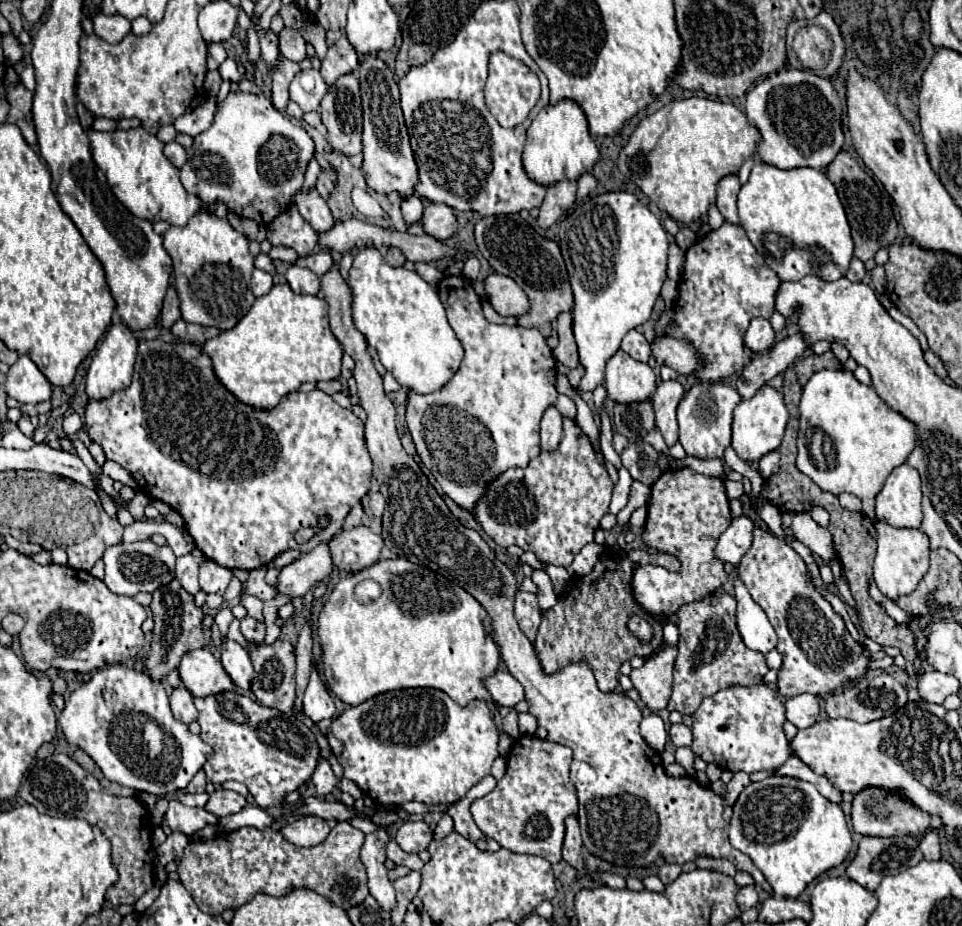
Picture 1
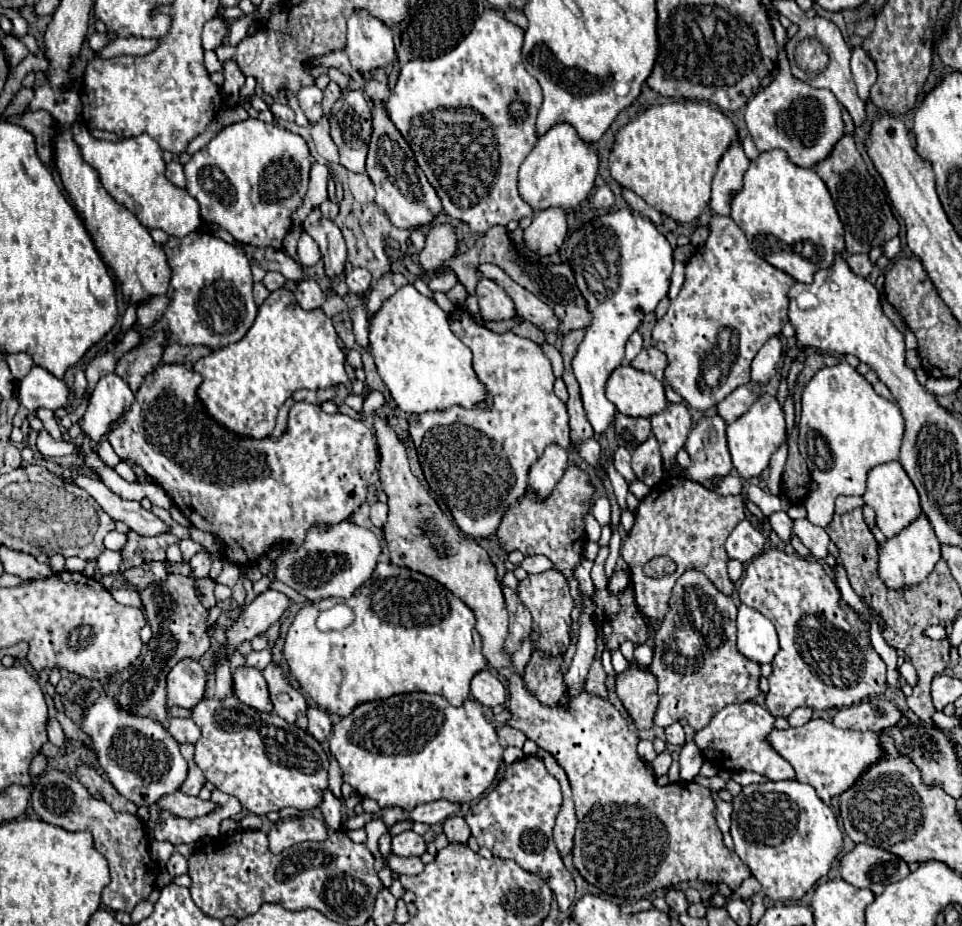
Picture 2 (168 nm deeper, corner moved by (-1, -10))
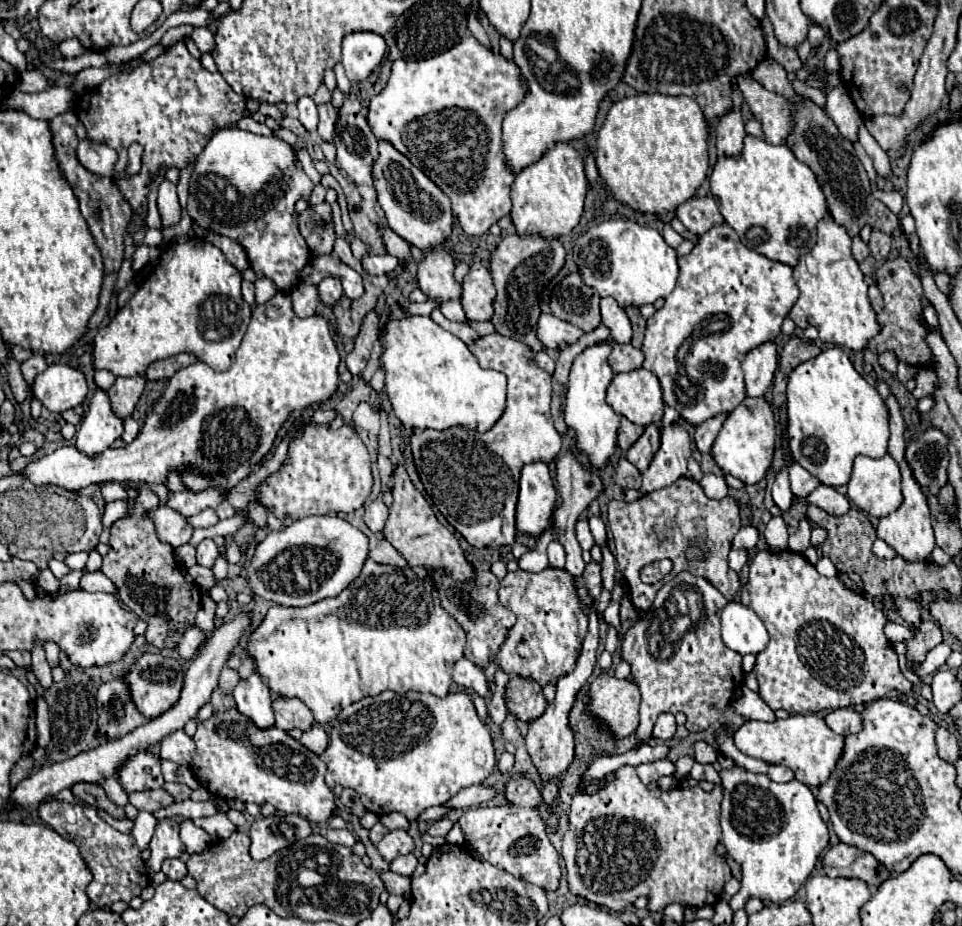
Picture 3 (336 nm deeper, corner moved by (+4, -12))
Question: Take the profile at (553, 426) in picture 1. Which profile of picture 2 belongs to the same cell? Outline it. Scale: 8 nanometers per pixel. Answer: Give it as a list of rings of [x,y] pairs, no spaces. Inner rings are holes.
[[[554,443],[548,445],[544,453],[530,467],[528,491],[532,491],[536,499],[546,499],[554,491],[566,467],[568,467],[568,453]]]

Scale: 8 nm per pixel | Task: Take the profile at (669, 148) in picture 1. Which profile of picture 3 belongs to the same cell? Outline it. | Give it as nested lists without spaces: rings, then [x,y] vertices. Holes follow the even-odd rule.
[[[635,95],[615,103],[597,135],[597,169],[607,189],[623,205],[655,215],[675,213],[679,205],[695,197],[709,171],[709,127],[701,107],[685,95]]]

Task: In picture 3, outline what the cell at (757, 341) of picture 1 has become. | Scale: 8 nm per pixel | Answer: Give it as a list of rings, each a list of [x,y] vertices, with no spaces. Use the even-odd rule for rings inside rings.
[[[763,343],[751,349],[741,363],[745,373],[747,397],[763,397],[777,369],[777,349],[773,343]]]

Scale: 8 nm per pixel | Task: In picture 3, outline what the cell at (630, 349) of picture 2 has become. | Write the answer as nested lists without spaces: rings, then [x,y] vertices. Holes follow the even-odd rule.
[[[601,299],[601,321],[605,327],[609,327],[615,343],[631,343],[631,323],[615,299]]]

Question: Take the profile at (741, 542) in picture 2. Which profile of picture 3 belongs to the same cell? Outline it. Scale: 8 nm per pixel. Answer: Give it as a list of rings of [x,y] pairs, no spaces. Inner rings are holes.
[[[741,527],[737,531],[737,535],[733,537],[733,543],[731,543],[731,549],[747,549],[751,551],[759,541],[759,533],[755,527]]]

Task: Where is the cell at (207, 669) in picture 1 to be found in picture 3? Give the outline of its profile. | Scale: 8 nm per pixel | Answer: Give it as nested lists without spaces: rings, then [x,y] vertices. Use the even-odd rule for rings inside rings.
[[[145,653],[135,661],[135,665],[131,665],[131,669],[125,675],[125,681],[131,685],[131,695],[135,697],[135,705],[139,705],[139,711],[145,717],[155,719],[179,701],[183,689],[183,667],[179,665],[179,661],[171,657]]]

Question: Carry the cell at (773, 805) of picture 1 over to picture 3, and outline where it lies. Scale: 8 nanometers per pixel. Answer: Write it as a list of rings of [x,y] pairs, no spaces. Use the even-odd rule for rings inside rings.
[[[739,767],[723,769],[719,775],[725,789],[721,803],[723,845],[743,869],[741,889],[729,901],[731,909],[743,909],[751,897],[771,903],[791,899],[829,845],[829,829],[817,811],[811,789],[797,779],[775,783],[767,775],[747,773]]]

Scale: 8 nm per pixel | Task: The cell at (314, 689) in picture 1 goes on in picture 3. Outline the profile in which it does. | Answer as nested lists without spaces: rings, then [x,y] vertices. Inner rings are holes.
[[[313,723],[313,727],[311,729],[307,729],[307,731],[303,731],[303,737],[299,739],[307,749],[311,749],[313,753],[317,753],[317,755],[321,755],[325,749],[327,749],[327,733],[325,733],[325,729],[319,725],[319,723]]]

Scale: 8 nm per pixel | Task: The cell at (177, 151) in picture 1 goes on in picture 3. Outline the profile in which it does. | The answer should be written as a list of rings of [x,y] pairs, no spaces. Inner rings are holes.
[[[161,179],[159,181],[159,195],[157,195],[157,207],[159,207],[159,215],[161,215],[161,223],[163,227],[171,227],[179,223],[179,199],[177,199],[177,189],[169,179]]]

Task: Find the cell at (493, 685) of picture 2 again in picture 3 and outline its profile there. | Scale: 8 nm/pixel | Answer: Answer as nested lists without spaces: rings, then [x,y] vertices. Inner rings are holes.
[[[465,657],[455,663],[453,681],[455,681],[457,685],[463,685],[463,687],[473,689],[473,691],[475,691],[477,695],[481,695],[483,699],[491,697],[491,691],[489,691],[489,683],[487,683],[485,673],[483,673],[475,663],[471,663],[471,661],[465,659]]]

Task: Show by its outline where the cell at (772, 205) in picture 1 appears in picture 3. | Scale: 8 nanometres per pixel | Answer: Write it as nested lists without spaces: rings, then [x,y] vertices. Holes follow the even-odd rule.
[[[747,135],[745,147],[739,157],[717,159],[709,183],[711,183],[711,195],[717,201],[723,219],[739,233],[741,243],[751,251],[761,253],[771,261],[785,263],[789,267],[795,267],[799,263],[799,257],[815,247],[817,243],[815,227],[821,219],[829,217],[827,201],[815,179],[815,173],[805,163],[797,161],[797,157],[787,145],[769,145],[763,139]]]

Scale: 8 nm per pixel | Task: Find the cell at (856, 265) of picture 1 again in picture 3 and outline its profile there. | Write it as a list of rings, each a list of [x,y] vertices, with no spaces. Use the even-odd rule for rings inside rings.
[[[861,237],[853,239],[853,257],[855,257],[857,263],[861,263],[861,261],[865,261],[869,257],[869,247],[861,241]]]

